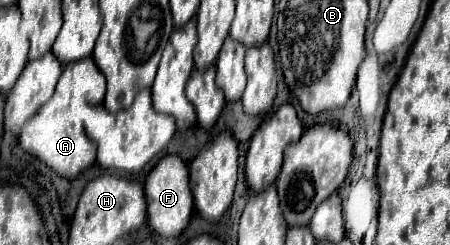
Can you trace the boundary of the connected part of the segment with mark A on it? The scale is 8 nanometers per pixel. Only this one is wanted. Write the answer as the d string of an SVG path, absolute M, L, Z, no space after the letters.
M90 56L84 60L76 60L76 64L64 66L52 98L44 104L44 108L36 112L36 116L32 116L24 124L20 132L20 146L26 152L38 156L50 168L54 168L60 176L68 180L76 178L84 168L88 168L96 160L96 144L92 144L92 140L84 132L82 114L88 106L102 104L104 92L104 74L96 68Z

